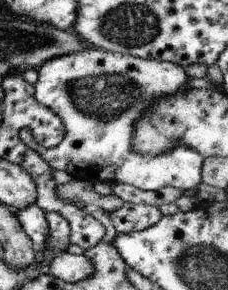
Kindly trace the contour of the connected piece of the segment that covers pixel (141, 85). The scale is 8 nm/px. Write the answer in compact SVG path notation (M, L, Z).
M91 46L85 48L85 50L78 52L77 54L66 54L48 60L47 62L44 62L44 65L41 65L40 68L38 68L37 80L33 85L33 98L39 106L49 109L53 114L56 114L57 119L63 123L63 126L65 127L63 140L56 147L44 149L43 147L36 145L36 142L33 142L28 128L22 128L19 130L19 140L29 150L36 152L39 155L39 158L44 160L44 162L48 164L48 167L51 170L60 170L62 172L66 172L66 174L70 175L72 179L77 179L83 181L84 183L93 184L94 182L105 182L112 185L121 183L127 186L135 187L140 191L158 191L160 188L166 186L175 187L180 191L190 190L191 188L194 188L201 183L201 167L203 162L203 157L198 154L198 152L195 152L191 147L180 143L176 147L173 147L170 151L166 151L165 153L160 153L158 155L154 154L153 156L140 155L131 149L133 133L135 132L135 125L140 121L143 113L149 107L154 105L155 108L156 102L163 97L170 97L171 95L176 95L177 93L186 93L188 90L192 90L192 88L189 89L187 86L188 81L191 78L186 76L184 69L184 67L179 66L178 64L173 64L172 62L156 61L155 59L142 59L139 57L134 57L133 55L112 53Z

